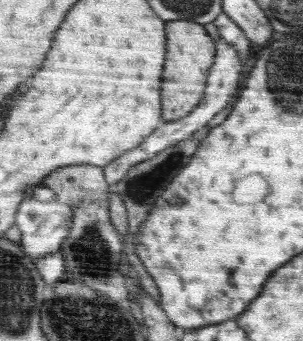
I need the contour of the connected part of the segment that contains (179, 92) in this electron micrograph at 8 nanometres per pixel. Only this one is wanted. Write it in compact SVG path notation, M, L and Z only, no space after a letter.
M188 20L170 22L170 63L166 63L166 83L162 83L162 119L166 122L185 118L201 103L208 85L208 71L216 64L214 62L214 41L204 31L204 26Z

